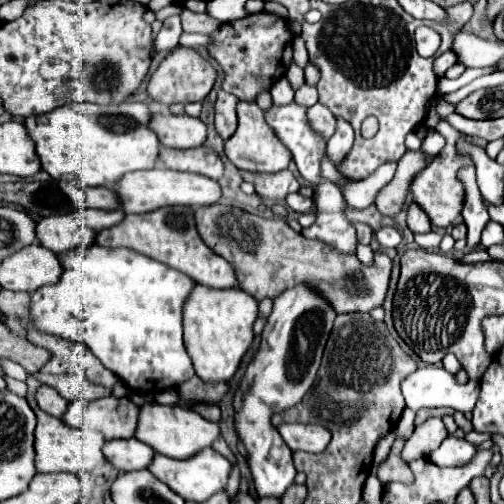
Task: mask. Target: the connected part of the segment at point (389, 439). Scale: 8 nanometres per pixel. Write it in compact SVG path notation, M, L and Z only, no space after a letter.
M389 432L387 436L383 436L377 446L375 446L375 452L373 452L373 460L375 462L383 462L391 450L391 444L393 444L393 432Z

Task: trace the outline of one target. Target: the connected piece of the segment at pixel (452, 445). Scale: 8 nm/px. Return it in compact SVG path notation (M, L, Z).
M447 436L443 440L443 444L429 456L432 462L453 462L463 466L469 464L477 454L477 446L467 442L465 438L455 438L455 436Z

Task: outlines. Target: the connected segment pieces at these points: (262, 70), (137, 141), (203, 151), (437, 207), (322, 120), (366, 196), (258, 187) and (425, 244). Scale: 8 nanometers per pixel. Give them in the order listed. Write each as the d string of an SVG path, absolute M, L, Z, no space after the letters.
M267 12L249 14L243 20L223 24L221 32L211 38L213 44L209 46L209 52L225 70L223 90L235 94L239 100L255 100L263 88L269 90L273 82L285 74L291 62L293 34L283 18Z
M125 100L105 106L77 102L41 116L29 116L25 128L35 142L43 170L55 180L73 182L77 188L115 188L127 172L155 168L161 144L149 122L151 108L145 102Z
M209 146L191 148L191 150L171 150L161 148L161 160L165 168L179 170L179 172L195 172L213 180L223 176L223 162Z
M440 121L435 129L447 140L447 144L441 150L441 154L435 156L431 166L427 166L423 172L419 172L413 178L413 182L411 182L411 196L413 196L413 202L429 216L429 220L431 220L431 224L435 228L449 228L461 216L461 210L463 210L463 204L465 204L465 186L459 180L459 170L467 168L467 166L473 166L473 160L469 156L457 154L457 140L465 138L469 144L481 146L481 148L485 148L487 142L483 138L463 136L463 134L459 134L455 128L445 121Z
M317 102L315 106L311 106L307 110L307 114L309 114L309 120L311 120L313 128L317 132L321 132L326 140L335 134L335 130L337 130L337 118L331 114L331 110L325 104Z
M385 164L381 166L377 172L373 172L373 176L365 178L365 180L341 180L339 188L345 194L345 200L351 208L355 210L365 210L367 206L371 206L377 198L377 192L391 182L393 174L395 174L395 164Z
M289 170L277 172L277 174L249 174L249 172L241 172L241 176L243 176L243 180L251 182L255 186L255 192L265 202L285 204L285 198L299 190L299 182L295 180L295 176Z
M431 230L431 232L427 232L427 234L415 234L415 242L417 242L421 248L425 248L425 250L439 248L441 238L443 238L443 236L441 236L439 232L435 232L435 230Z

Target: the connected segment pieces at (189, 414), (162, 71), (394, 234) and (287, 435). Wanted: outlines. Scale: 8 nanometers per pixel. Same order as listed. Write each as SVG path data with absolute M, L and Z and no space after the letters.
M143 404L141 406L141 422L137 428L137 440L143 440L151 448L155 448L159 454L187 460L201 452L203 448L211 448L213 442L221 436L221 428L217 422L205 420L197 412L183 408L183 406L161 406L161 404Z
M177 46L175 50L171 50L161 64L157 66L157 70L153 74L149 74L147 78L147 94L151 96L153 102L159 104L189 104L189 102L203 102L205 96L211 92L213 84L217 80L217 70L211 66L209 60L205 60L195 48L185 48L185 46Z
M385 226L385 228L375 230L375 240L379 242L381 248L395 248L401 242L401 234L397 228Z
M279 424L279 434L285 440L285 444L295 452L295 450L305 450L305 452L323 452L325 446L331 440L331 432L321 426L321 424Z

